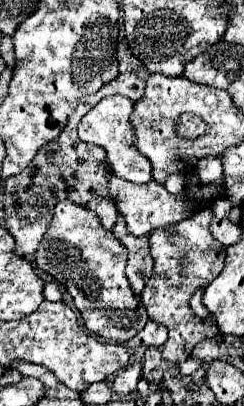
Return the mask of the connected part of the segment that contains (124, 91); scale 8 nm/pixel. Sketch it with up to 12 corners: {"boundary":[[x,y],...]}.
{"boundary":[[119,73],[113,83],[103,85],[91,101],[115,93],[139,101],[145,81],[135,73]]}

